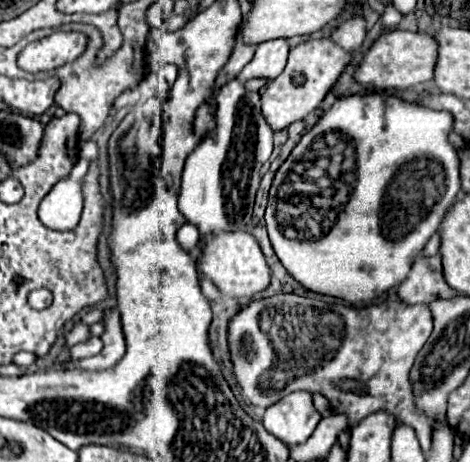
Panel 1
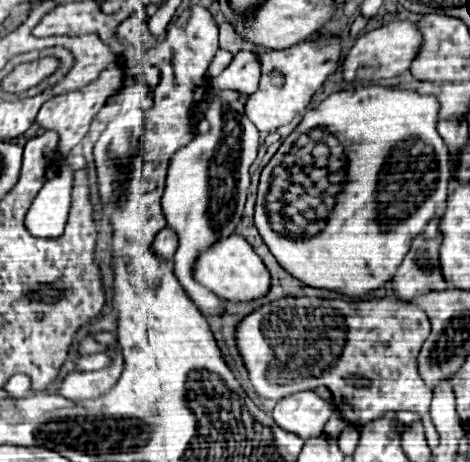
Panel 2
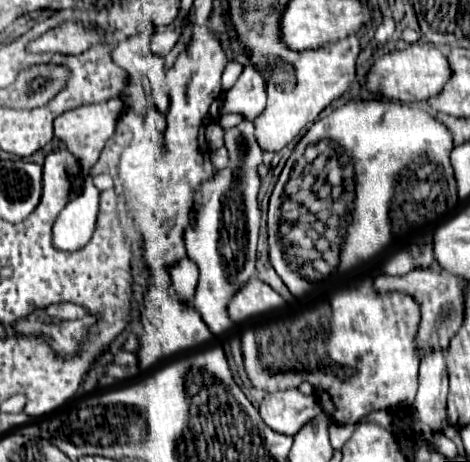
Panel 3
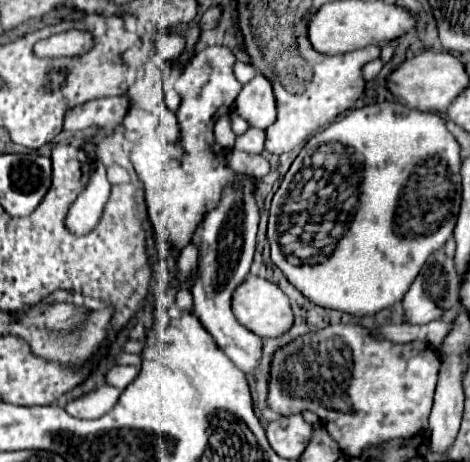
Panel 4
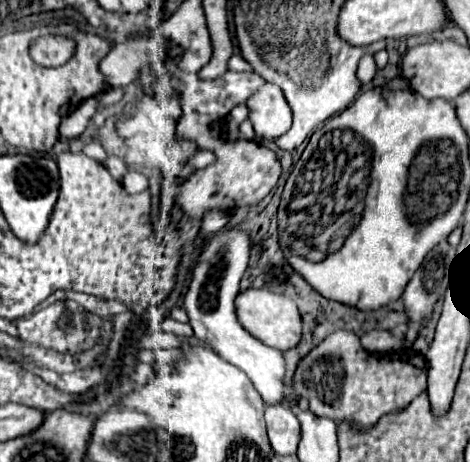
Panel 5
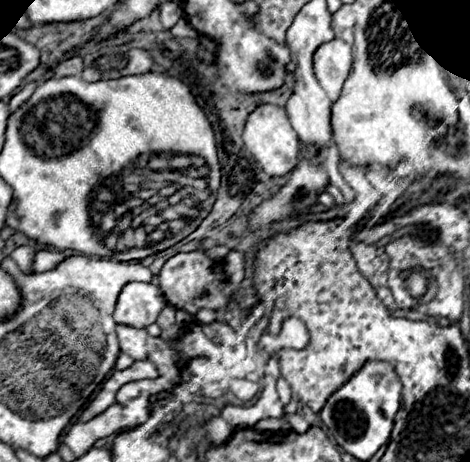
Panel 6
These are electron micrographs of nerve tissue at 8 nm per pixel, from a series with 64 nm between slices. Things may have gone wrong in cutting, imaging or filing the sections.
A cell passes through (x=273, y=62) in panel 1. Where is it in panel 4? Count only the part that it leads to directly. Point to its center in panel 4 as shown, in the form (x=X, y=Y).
(x=256, y=103)

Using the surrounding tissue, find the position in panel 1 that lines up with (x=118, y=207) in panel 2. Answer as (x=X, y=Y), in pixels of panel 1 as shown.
(x=137, y=201)

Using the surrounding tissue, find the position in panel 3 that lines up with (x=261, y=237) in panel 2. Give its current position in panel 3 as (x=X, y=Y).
(x=278, y=277)

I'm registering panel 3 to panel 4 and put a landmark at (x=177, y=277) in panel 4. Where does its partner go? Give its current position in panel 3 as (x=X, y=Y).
(x=177, y=282)

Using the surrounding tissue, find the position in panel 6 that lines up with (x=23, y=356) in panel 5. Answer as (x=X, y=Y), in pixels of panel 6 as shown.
(x=468, y=285)

